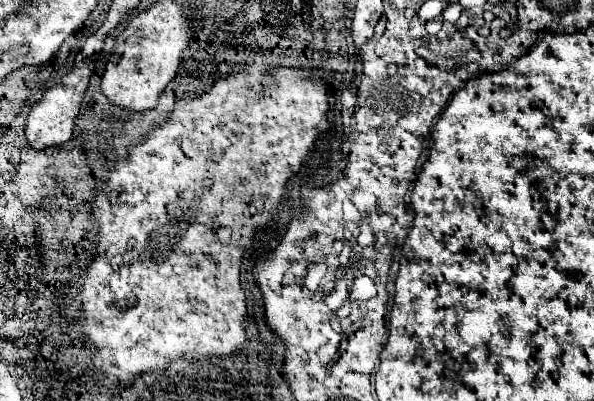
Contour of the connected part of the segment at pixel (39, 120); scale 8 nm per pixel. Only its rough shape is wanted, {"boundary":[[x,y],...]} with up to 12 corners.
{"boundary":[[79,55],[27,117],[33,149],[63,145],[93,71]]}

